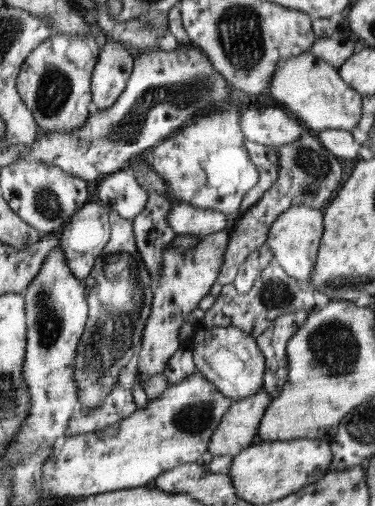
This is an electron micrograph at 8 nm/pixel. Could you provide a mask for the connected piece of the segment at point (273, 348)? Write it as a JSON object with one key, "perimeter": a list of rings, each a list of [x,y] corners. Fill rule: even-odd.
{"perimeter":[[[299,310],[287,313],[273,319],[268,329],[255,338],[257,346],[265,356],[265,373],[263,388],[271,399],[277,397],[285,383],[289,373],[289,360],[287,359],[287,343],[295,335],[295,331],[307,321],[307,315],[311,310]]]}

